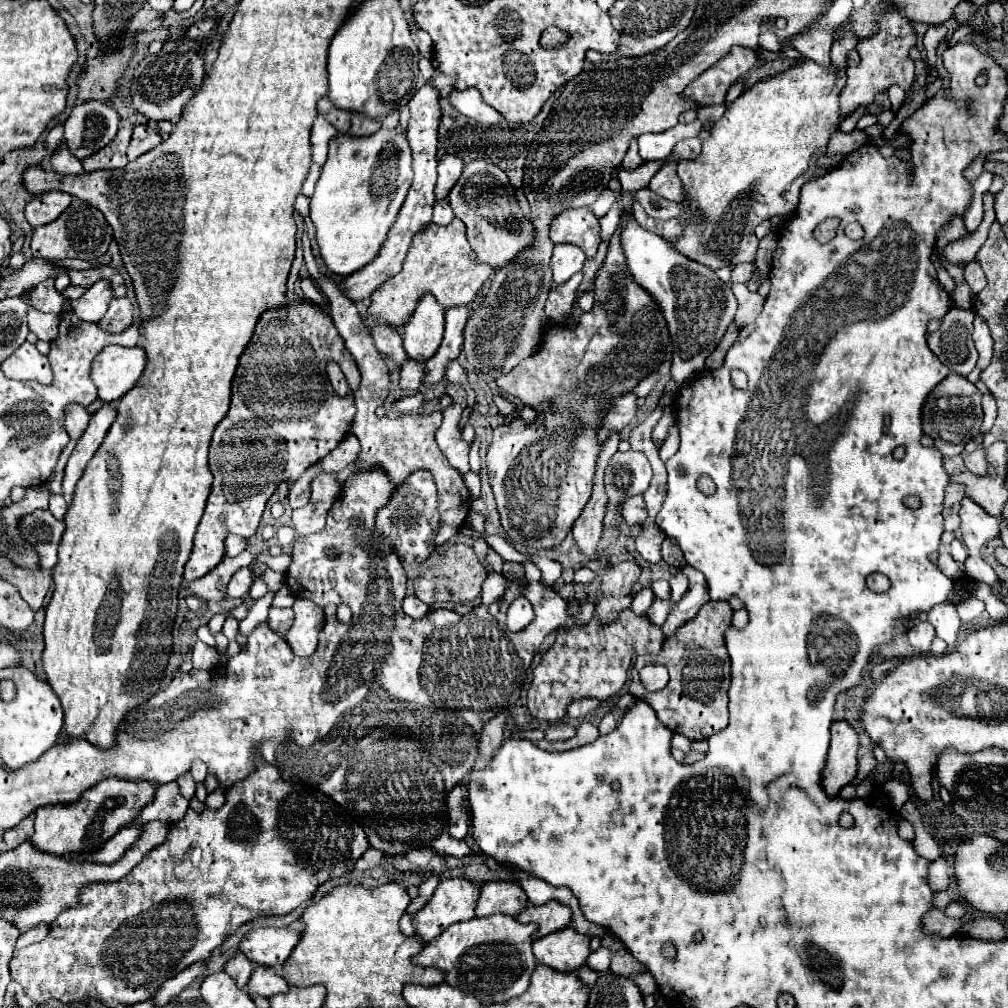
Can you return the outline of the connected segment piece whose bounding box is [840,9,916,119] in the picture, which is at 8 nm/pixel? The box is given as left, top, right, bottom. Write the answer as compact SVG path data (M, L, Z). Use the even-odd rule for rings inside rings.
M894 9L880 11L878 21L880 21L880 33L856 45L856 51L860 53L862 61L858 67L848 67L846 71L848 83L840 93L840 119L846 119L854 111L858 111L858 107L868 109L874 103L876 95L886 91L890 85L898 85L904 91L908 91L914 81L914 61L910 59L908 51L910 47L916 45L916 33L910 21L904 19L900 11Z

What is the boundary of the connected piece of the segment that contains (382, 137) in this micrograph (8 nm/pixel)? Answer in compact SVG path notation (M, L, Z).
M380 129L370 137L338 135L328 149L328 161L322 167L322 175L316 183L316 191L310 203L310 219L316 227L316 241L326 267L336 275L352 275L372 263L380 247L384 245L388 231L392 229L396 215L406 199L412 183L412 153L406 137L396 129Z

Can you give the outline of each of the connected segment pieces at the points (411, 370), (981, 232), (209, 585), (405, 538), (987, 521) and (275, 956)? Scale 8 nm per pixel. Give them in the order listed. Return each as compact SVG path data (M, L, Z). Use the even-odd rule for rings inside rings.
M406 361L406 367L400 369L398 387L408 389L408 391L416 391L420 387L420 383L422 383L422 363Z
M986 193L984 195L984 221L981 222L976 233L969 234L968 237L963 237L950 243L948 247L944 247L944 259L948 263L960 265L960 263L974 261L976 253L978 253L978 250L982 247L984 241L986 241L986 237L988 237L992 221L996 219L992 203L994 203L994 195Z
M242 551L238 557L227 557L218 563L216 569L206 573L204 577L188 583L188 589L196 597L204 597L206 601L222 601L226 597L226 589L232 575L244 565L252 563L252 555L248 551Z
M416 471L410 479L392 493L390 503L382 507L376 515L378 529L394 543L398 557L408 563L420 563L434 553L432 541L438 533L438 509L436 509L436 487L432 475L428 471Z
M960 499L960 541L966 549L978 549L998 535L998 517L986 515L982 507L978 507L970 499Z
M298 925L282 927L282 929L260 927L260 929L252 929L244 937L240 951L248 959L252 959L252 963L266 967L280 967L290 957L300 937L302 937L302 927Z

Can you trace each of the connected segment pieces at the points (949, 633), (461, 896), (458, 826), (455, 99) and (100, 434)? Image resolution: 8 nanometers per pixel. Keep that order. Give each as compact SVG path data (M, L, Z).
M940 603L928 611L928 621L936 627L936 635L948 643L952 648L956 642L956 635L960 629L960 617L956 605Z
M444 879L436 887L428 905L416 913L414 927L426 943L434 941L452 923L474 919L480 887L468 879Z
M456 785L448 793L448 833L454 839L464 839L470 827L470 803L466 797L466 789Z
M466 89L462 93L454 91L450 95L450 103L466 117L476 119L478 123L486 123L486 125L494 125L498 123L500 115L496 109L492 109L490 105L486 105L480 97L480 93L476 89Z
M102 405L102 409L98 409L92 419L90 419L90 425L88 429L84 431L84 435L80 437L80 441L76 443L76 449L74 453L70 455L68 459L68 465L66 465L66 471L64 471L64 483L62 483L62 495L66 499L66 503L72 501L72 495L74 495L74 487L78 483L78 479L82 477L88 461L94 457L94 453L98 451L98 447L102 445L110 425L114 423L116 419L116 409L114 405Z

